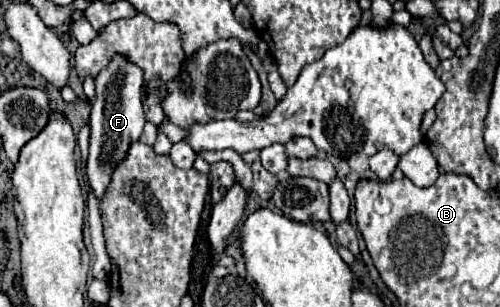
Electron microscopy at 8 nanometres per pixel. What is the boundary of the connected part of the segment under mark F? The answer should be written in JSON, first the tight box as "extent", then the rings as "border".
{"extent":[86,55,146,199],"border":[[[114,55],[96,77],[96,99],[92,101],[90,115],[90,157],[86,173],[98,199],[104,195],[112,167],[116,167],[124,159],[124,153],[128,151],[130,143],[138,141],[142,135],[142,127],[146,123],[140,103],[142,81],[144,71],[138,65],[130,63],[124,55]]]}

